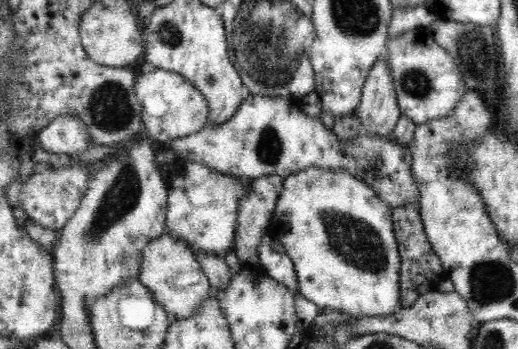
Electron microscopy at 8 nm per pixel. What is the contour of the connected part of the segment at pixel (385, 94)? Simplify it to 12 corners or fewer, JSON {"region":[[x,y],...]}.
{"region":[[386,53],[354,113],[365,133],[394,133],[400,109]]}

